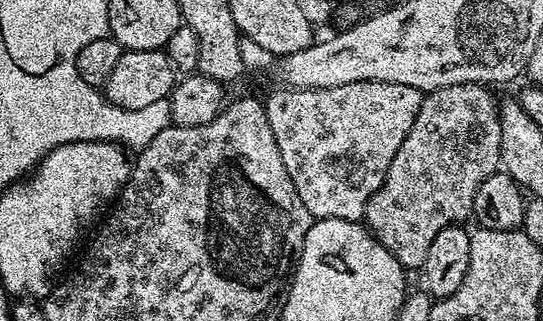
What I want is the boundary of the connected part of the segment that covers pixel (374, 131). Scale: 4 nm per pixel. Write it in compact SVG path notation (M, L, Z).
M356 82L343 84L343 88L319 88L318 90L280 89L271 91L269 98L264 99L265 111L267 120L271 124L271 132L275 132L275 144L279 144L279 156L283 156L283 164L291 176L291 184L295 184L295 192L299 192L299 200L303 200L303 208L307 208L307 212L315 220L334 218L361 222L365 217L367 200L371 200L373 193L383 184L387 176L387 168L391 168L391 160L395 160L395 152L399 152L399 144L407 140L407 132L411 132L411 124L415 124L415 116L419 116L422 91L403 84L387 84L386 82Z

